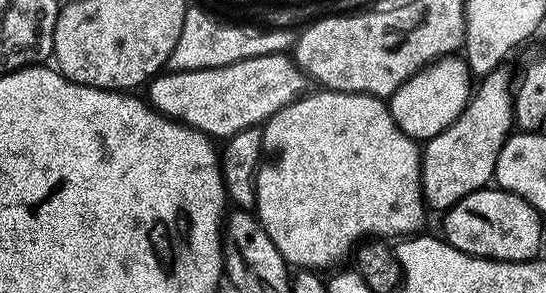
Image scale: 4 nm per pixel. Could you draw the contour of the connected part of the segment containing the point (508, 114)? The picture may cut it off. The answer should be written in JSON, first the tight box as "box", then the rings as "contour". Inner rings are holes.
{"box":[422,67,516,214],"contour":[[[503,67],[494,69],[482,78],[474,90],[471,104],[457,119],[457,123],[453,123],[449,131],[437,135],[437,139],[426,142],[422,150],[423,196],[432,214],[450,214],[457,203],[488,188],[496,180],[498,156],[516,128],[513,81],[511,85],[511,77],[505,70]]]}

